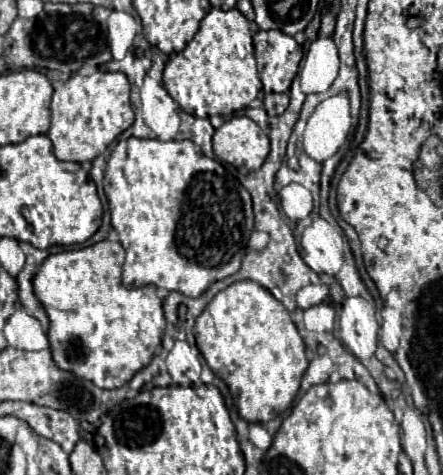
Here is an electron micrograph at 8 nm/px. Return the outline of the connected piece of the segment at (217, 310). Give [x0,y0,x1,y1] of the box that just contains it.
[194,281,308,423]

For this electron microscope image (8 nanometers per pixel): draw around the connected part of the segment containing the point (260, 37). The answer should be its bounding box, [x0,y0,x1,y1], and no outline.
[254,29,302,93]

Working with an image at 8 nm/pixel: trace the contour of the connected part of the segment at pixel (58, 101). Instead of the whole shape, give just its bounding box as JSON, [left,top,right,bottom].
[48,71,134,161]

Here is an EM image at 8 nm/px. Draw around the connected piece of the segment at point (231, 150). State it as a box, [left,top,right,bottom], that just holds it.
[212,117,270,171]

